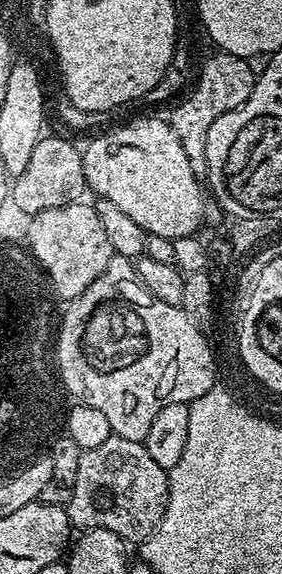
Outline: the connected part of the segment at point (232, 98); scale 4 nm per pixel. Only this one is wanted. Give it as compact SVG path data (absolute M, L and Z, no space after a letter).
M215 52L215 55L200 68L199 75L196 78L194 75L190 89L170 107L172 108L171 116L169 115L170 126L183 142L185 154L193 167L199 168L204 165L205 136L209 136L209 124L213 124L217 116L225 116L225 112L233 112L238 106L245 104L245 100L249 100L249 92L253 92L257 77L256 71L254 69L251 71L251 66L252 63L246 58Z

